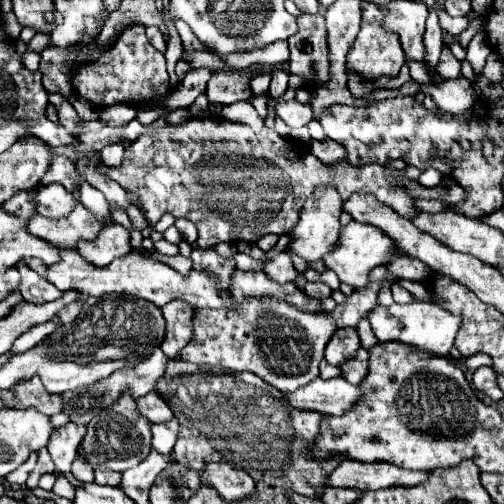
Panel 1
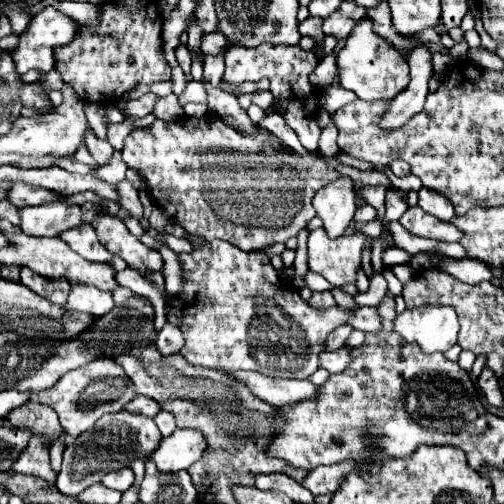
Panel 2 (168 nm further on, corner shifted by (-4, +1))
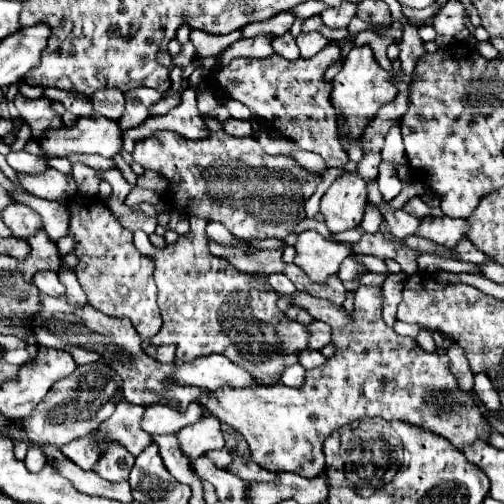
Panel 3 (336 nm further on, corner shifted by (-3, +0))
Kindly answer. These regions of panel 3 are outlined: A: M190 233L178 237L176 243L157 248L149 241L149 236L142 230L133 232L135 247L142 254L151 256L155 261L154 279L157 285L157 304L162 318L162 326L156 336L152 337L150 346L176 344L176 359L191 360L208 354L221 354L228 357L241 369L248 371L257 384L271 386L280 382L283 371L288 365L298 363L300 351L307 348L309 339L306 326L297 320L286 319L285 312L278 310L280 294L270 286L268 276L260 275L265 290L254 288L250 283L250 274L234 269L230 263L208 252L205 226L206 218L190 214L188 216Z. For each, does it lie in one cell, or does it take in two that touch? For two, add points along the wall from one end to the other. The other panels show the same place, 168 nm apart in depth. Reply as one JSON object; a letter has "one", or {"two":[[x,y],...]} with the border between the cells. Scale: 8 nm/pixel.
{"A":"one"}

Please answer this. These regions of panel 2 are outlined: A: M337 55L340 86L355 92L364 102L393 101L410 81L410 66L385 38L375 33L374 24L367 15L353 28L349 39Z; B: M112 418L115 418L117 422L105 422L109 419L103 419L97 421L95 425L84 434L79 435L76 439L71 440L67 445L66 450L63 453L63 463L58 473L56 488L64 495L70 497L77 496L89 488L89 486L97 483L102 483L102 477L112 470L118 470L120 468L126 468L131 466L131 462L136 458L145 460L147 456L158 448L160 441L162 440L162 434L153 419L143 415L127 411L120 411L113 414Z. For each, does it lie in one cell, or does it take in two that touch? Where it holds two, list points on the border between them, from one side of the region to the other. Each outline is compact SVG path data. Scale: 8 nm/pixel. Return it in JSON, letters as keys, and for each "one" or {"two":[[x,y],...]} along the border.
{"A":"one","B":"one"}

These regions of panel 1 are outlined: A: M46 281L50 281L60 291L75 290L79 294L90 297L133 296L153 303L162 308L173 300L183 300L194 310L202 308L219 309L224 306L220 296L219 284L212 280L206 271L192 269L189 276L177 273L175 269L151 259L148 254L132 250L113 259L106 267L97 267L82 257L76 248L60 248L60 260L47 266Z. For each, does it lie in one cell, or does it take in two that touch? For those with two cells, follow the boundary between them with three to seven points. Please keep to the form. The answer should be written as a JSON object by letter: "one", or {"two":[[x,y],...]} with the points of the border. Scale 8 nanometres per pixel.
{"A":"one"}

